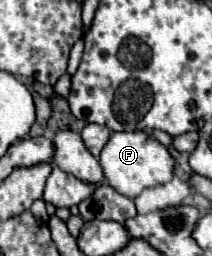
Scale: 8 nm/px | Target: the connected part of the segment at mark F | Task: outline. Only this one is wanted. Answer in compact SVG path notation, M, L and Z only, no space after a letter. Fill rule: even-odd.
M143 131L133 133L113 133L107 141L105 149L99 155L99 163L103 167L107 183L125 197L137 197L143 189L163 185L173 177L173 157L169 155L167 147L153 141Z

